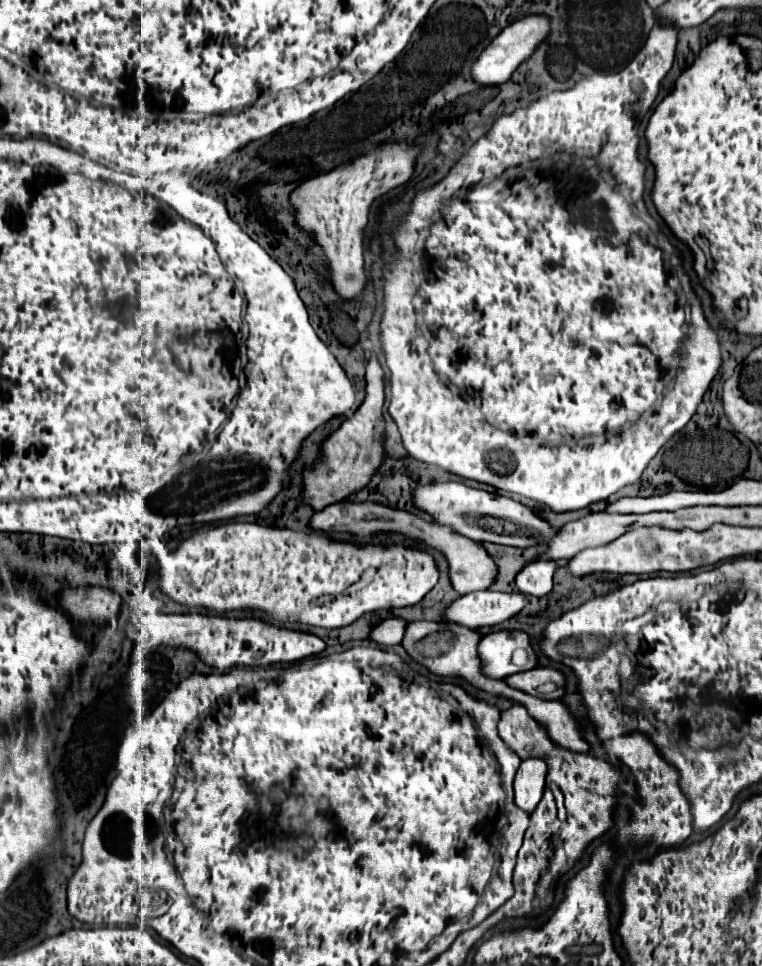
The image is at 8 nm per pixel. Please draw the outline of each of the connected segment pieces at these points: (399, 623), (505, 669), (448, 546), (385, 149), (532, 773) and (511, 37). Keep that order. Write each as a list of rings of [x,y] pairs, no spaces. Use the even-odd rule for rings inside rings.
[[[388,618],[384,622],[380,622],[376,628],[372,628],[370,632],[370,640],[380,644],[380,646],[396,646],[402,642],[406,630],[406,622],[400,618]]]
[[[500,630],[500,632],[490,632],[488,636],[484,636],[478,644],[482,672],[488,678],[502,680],[510,674],[524,670],[524,668],[514,666],[514,662],[512,662],[512,654],[516,648],[530,650],[530,638],[526,632]]]
[[[338,502],[338,504],[326,506],[320,512],[314,512],[314,516],[310,518],[310,528],[320,530],[320,532],[342,532],[342,534],[352,534],[352,536],[372,536],[372,534],[380,534],[380,532],[396,532],[396,534],[404,534],[406,538],[412,538],[414,542],[422,542],[446,556],[448,578],[450,578],[452,588],[458,592],[458,596],[464,596],[474,590],[484,590],[496,578],[496,564],[486,554],[482,544],[478,544],[466,536],[460,536],[450,526],[426,522],[426,520],[412,516],[410,512],[392,510],[388,506],[370,504],[370,502],[364,502],[364,504]]]
[[[386,144],[374,150],[368,156],[360,156],[350,164],[344,164],[332,172],[318,174],[312,180],[298,186],[292,192],[290,200],[296,208],[296,222],[300,228],[312,232],[318,244],[324,248],[328,256],[328,266],[332,274],[334,290],[350,300],[360,296],[366,285],[367,278],[364,272],[364,228],[368,223],[371,204],[382,194],[390,192],[392,188],[400,186],[404,180],[410,178],[414,170],[414,160],[418,150],[408,144]],[[340,246],[340,256],[338,256]]]
[[[530,758],[524,760],[516,772],[514,778],[514,802],[524,812],[532,812],[542,794],[544,794],[544,778],[546,778],[548,766],[542,758]]]
[[[526,16],[522,20],[516,20],[512,22],[510,26],[506,26],[490,44],[488,48],[484,48],[480,52],[480,56],[476,58],[476,62],[472,64],[472,80],[482,84],[482,86],[492,86],[492,84],[504,84],[510,74],[520,66],[520,62],[524,62],[534,50],[536,46],[546,38],[548,34],[548,28],[550,28],[550,22],[548,18],[540,18],[540,16]]]

